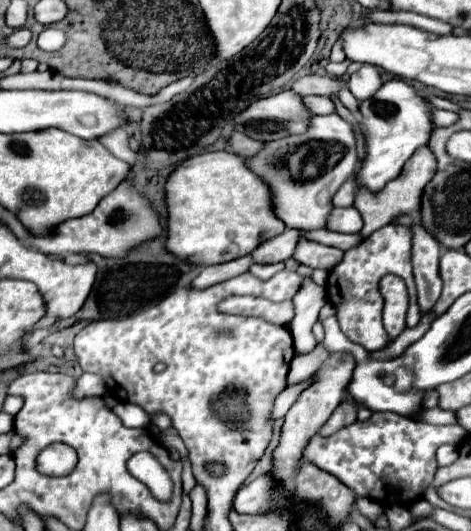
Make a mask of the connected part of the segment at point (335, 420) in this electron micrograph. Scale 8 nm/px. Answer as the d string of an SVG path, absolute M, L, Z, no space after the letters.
M347 397L347 401L343 401L333 415L329 417L329 421L321 427L321 433L335 433L351 423L355 423L355 413L357 413L357 403L353 403L351 397Z

